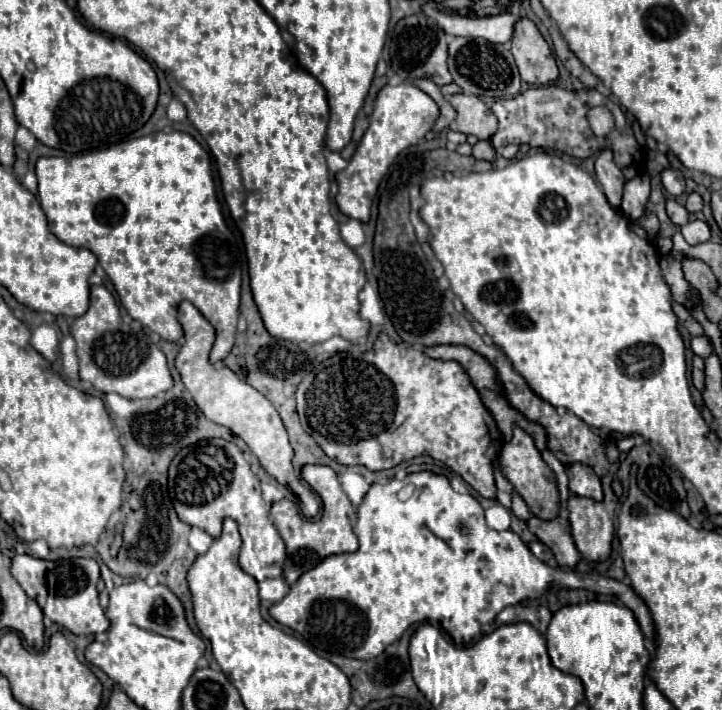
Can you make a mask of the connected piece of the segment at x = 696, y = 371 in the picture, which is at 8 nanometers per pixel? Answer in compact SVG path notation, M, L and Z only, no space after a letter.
M698 355L692 359L692 383L696 389L704 387L704 359Z

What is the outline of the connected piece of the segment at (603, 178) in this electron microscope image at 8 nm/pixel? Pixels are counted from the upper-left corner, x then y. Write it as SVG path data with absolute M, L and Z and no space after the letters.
M604 149L596 157L596 179L602 185L602 191L612 207L620 207L622 189L624 189L624 175L612 161L612 151Z

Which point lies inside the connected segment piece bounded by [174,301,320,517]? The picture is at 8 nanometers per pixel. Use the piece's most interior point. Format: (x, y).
(223, 398)

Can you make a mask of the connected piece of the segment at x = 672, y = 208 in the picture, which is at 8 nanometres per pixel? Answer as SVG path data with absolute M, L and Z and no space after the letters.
M666 205L668 207L668 215L670 215L670 219L674 221L674 223L678 223L678 225L684 225L686 223L686 219L688 219L688 213L686 213L686 209L682 207L682 205Z

